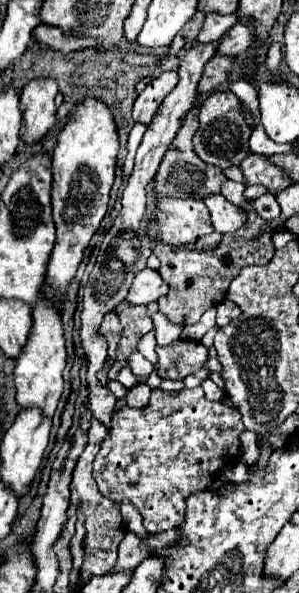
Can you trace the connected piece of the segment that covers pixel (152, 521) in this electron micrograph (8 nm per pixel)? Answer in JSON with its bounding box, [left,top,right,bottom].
[94,387,244,533]

